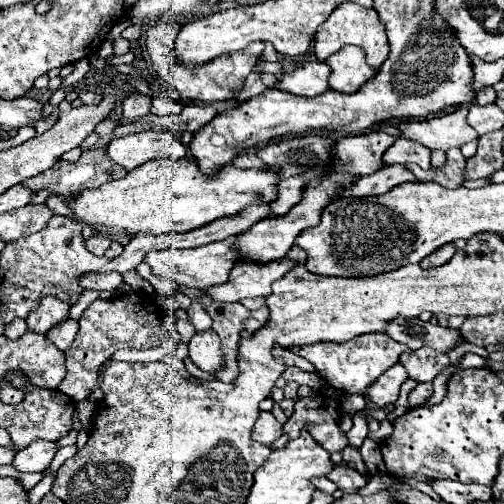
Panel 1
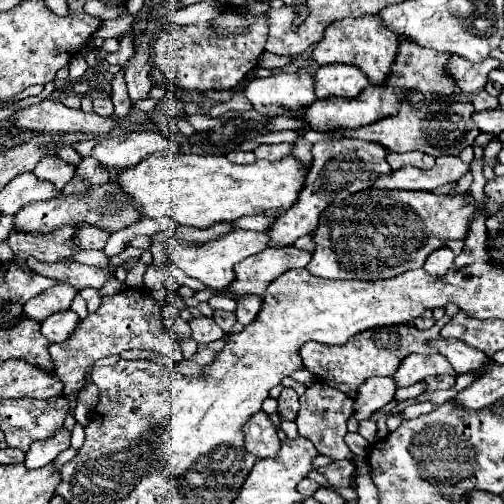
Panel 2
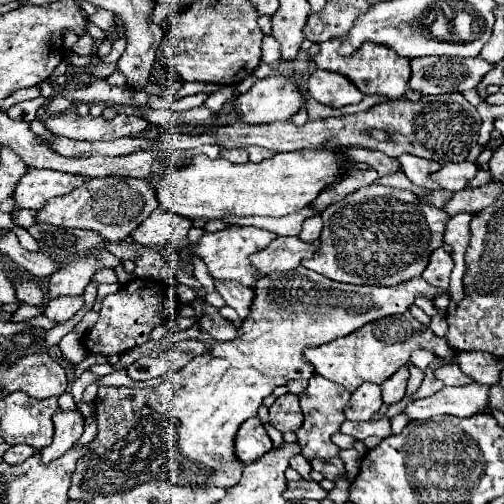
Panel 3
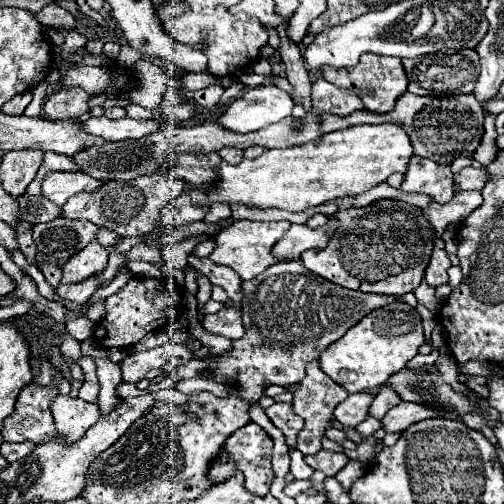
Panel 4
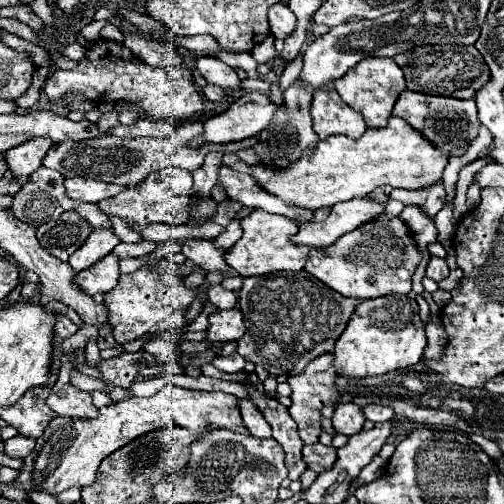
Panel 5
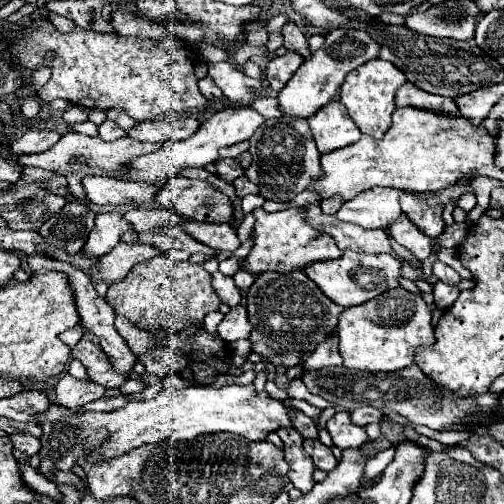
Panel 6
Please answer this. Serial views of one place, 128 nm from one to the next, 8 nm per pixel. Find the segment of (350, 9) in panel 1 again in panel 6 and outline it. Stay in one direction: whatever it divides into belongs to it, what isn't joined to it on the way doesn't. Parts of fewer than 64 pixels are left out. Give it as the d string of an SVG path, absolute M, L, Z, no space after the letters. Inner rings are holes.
M376 58L368 64L362 64L360 68L356 68L356 72L350 72L346 76L344 84L340 86L340 102L346 106L348 116L352 116L352 120L364 134L380 140L384 132L392 126L392 112L396 110L394 96L404 82L406 76L392 62Z

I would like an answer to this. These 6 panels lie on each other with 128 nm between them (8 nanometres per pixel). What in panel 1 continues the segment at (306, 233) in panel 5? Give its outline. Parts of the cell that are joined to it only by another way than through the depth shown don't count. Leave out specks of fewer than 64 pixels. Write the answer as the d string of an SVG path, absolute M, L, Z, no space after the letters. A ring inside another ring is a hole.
M280 258L272 264L250 264L250 262L238 262L228 282L212 288L204 288L204 296L216 300L216 302L238 302L242 298L254 298L254 296L268 296L270 286L274 280L282 278L288 270L292 270L294 262L288 258Z

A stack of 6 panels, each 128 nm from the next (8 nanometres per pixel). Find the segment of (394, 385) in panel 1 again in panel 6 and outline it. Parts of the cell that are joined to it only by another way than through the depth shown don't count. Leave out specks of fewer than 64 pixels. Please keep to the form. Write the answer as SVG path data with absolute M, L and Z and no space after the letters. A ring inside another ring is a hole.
M336 412L336 414L328 420L326 430L330 432L332 442L334 442L338 448L356 448L356 446L362 446L362 444L368 440L364 428L352 424L348 412Z

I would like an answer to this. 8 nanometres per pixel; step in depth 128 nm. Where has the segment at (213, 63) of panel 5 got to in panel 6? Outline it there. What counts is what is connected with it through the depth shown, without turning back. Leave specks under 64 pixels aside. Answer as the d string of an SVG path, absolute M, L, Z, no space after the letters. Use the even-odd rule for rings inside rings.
M228 62L210 64L208 76L224 92L224 96L228 96L232 102L238 102L238 104L254 102L260 96L260 90L262 90L260 80L248 78L244 72L232 68Z

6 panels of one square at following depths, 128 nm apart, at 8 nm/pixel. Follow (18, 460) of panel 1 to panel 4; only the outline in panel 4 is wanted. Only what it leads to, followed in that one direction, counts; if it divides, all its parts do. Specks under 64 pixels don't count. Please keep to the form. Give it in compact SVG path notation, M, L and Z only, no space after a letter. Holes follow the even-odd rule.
M58 394L50 406L56 422L56 430L64 444L74 444L84 436L84 432L98 422L98 404L84 402L80 398L70 398Z

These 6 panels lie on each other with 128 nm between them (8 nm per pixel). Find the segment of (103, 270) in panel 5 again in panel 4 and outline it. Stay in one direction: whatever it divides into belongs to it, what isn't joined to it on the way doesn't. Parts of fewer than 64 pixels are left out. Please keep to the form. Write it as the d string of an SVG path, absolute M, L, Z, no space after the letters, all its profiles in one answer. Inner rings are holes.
M92 276L80 284L60 284L56 288L56 296L60 296L62 300L68 300L68 302L74 302L74 304L86 304L96 288L98 288L98 282Z

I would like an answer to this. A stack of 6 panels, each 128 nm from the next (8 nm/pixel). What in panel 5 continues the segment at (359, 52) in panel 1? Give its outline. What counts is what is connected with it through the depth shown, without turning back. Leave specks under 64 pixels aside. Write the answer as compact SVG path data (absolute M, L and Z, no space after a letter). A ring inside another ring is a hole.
M320 88L314 92L312 100L312 118L314 118L314 132L318 138L326 138L330 134L344 134L350 138L360 138L366 130L364 118L354 108L348 108L336 90Z

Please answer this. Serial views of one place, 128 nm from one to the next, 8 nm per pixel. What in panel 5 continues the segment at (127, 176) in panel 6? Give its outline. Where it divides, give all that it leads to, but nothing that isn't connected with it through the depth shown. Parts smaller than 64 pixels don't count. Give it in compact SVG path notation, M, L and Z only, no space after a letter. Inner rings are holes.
M246 92L226 112L208 118L204 122L204 134L190 144L200 146L204 142L236 142L250 138L270 124L276 108L284 108L284 104L274 104L262 92Z

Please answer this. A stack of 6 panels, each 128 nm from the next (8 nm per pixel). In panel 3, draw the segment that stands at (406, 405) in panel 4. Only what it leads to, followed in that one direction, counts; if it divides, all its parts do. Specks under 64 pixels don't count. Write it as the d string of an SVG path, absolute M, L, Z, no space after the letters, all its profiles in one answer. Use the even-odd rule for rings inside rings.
M472 382L468 386L458 386L458 388L444 386L440 392L436 392L430 398L412 400L404 412L412 420L428 420L438 414L472 416L488 408L488 392L490 388L478 382Z

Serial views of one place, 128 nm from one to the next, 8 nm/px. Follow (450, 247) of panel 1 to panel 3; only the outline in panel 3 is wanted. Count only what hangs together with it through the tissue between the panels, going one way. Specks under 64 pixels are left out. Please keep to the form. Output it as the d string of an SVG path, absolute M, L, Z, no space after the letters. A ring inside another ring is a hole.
M438 248L436 252L432 252L430 256L430 264L426 266L426 270L422 272L422 278L428 280L432 286L436 288L448 288L448 282L450 282L450 272L454 268L454 260L452 256L444 250L444 248Z

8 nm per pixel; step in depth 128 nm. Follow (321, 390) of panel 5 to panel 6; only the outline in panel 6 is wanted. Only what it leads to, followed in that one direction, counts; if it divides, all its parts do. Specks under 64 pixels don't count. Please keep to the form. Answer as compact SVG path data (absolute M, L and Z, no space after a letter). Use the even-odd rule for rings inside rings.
M330 336L322 344L318 344L318 348L304 362L304 372L316 372L316 370L328 368L328 366L342 366L342 356L338 354L336 336ZM292 408L292 426L294 426L304 438L308 438L308 440L318 438L318 428L316 428L314 420L308 418L308 416L306 416L302 410L298 410L298 408Z

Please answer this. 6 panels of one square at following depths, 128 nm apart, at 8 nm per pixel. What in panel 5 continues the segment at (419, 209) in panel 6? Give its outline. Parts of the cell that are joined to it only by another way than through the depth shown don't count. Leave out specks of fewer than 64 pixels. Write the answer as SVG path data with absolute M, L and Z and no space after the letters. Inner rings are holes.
M440 180L440 184L432 184L432 188L420 188L420 190L402 190L394 188L390 192L392 200L400 200L402 204L418 204L424 208L428 216L436 216L436 212L446 202L446 190Z

